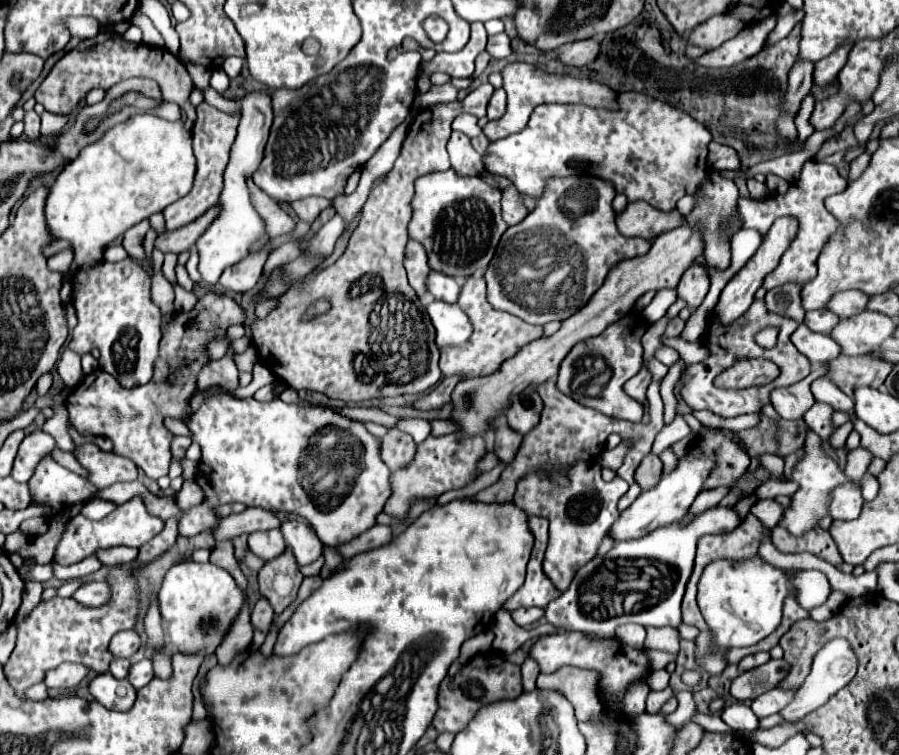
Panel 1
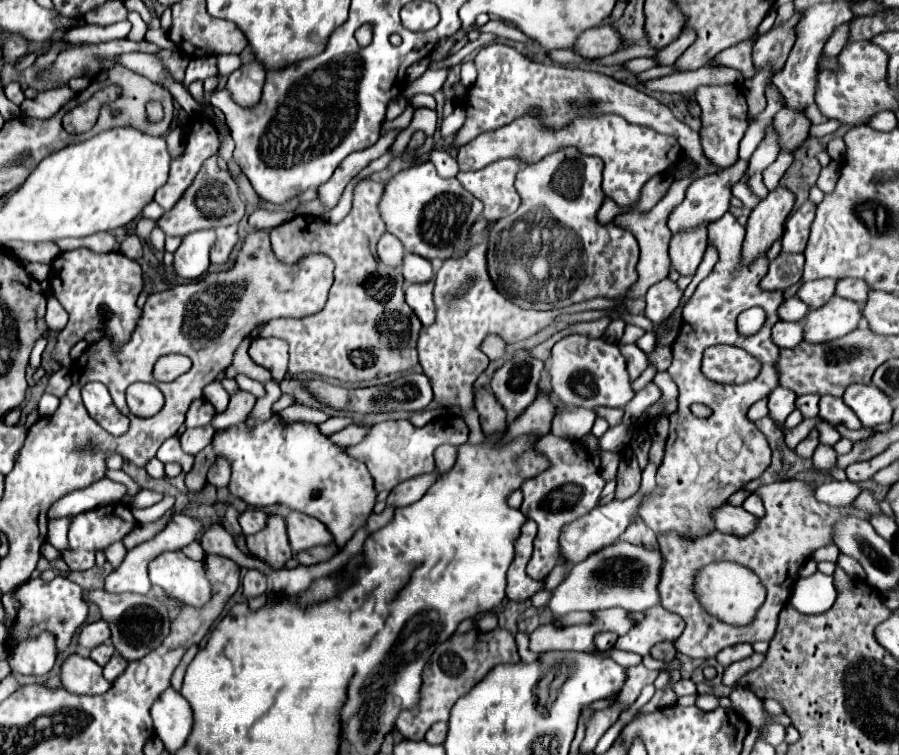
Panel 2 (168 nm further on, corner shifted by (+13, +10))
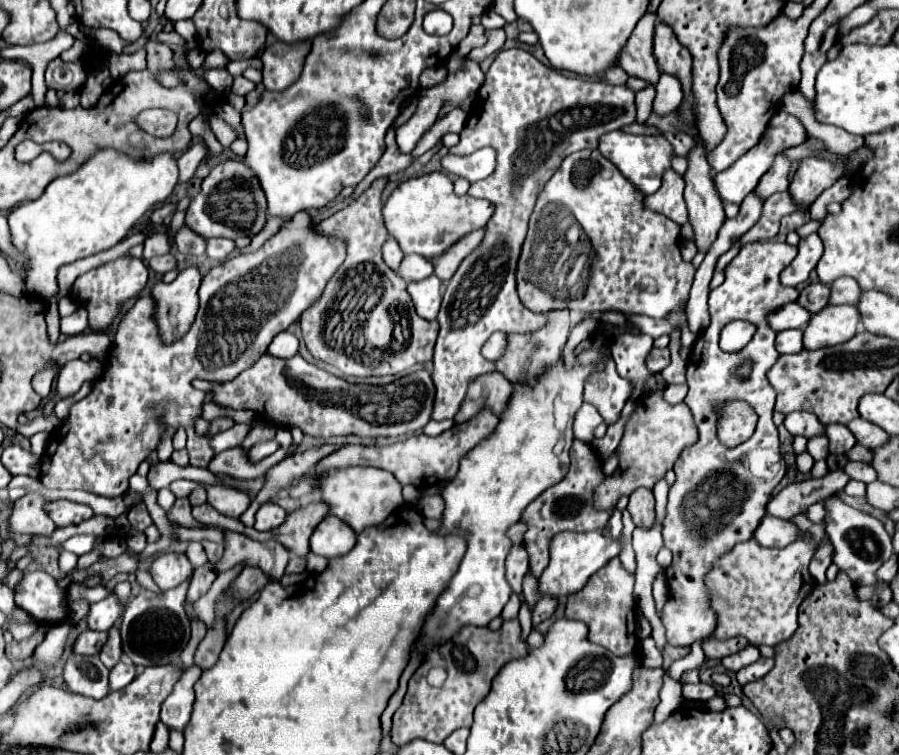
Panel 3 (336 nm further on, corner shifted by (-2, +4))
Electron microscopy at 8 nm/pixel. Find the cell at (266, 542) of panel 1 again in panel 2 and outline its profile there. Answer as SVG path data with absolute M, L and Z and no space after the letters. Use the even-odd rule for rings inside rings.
M256 508L256 510L246 510L246 512L242 512L240 518L238 518L238 522L240 522L240 526L242 526L242 534L244 534L244 536L252 536L252 534L256 534L256 532L260 532L260 530L266 528L268 516L266 516L262 510Z

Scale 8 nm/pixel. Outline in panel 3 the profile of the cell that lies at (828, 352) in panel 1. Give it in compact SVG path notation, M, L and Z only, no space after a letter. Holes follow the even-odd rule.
M783 330L777 334L775 340L775 348L779 350L779 354L795 354L803 350L803 332L801 330Z

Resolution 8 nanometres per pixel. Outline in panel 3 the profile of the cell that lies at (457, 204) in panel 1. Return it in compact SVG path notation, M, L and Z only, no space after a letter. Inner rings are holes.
M431 172L425 176L409 178L401 182L383 206L383 222L387 232L399 242L405 254L419 254L431 260L443 254L451 244L455 244L465 234L483 228L491 218L493 204L479 198L457 196L453 192L453 182L443 172Z

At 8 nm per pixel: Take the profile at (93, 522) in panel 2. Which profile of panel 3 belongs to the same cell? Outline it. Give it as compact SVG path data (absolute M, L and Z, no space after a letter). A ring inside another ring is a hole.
M73 536L73 538L65 540L61 544L61 548L67 550L67 552L73 552L77 556L81 556L81 554L87 554L87 552L91 552L95 548L93 540L95 540L95 536Z

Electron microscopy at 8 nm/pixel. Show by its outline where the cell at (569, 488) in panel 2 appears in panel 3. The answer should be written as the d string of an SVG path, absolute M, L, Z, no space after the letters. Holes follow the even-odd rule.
M575 440L571 448L571 468L567 476L559 484L547 488L535 502L531 502L521 518L521 522L527 524L523 546L529 554L529 570L535 578L539 578L549 564L549 542L557 532L563 532L563 530L591 532L607 526L609 514L593 508L593 490L603 480L605 480L605 474L601 472L601 460L597 458L591 444L583 440Z

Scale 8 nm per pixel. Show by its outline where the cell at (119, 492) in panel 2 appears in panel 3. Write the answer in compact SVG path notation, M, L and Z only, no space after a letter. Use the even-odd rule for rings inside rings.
M59 500L59 502L47 502L43 506L49 514L49 518L55 522L57 528L79 524L83 520L89 520L93 516L93 510L85 504L69 502L69 500Z

